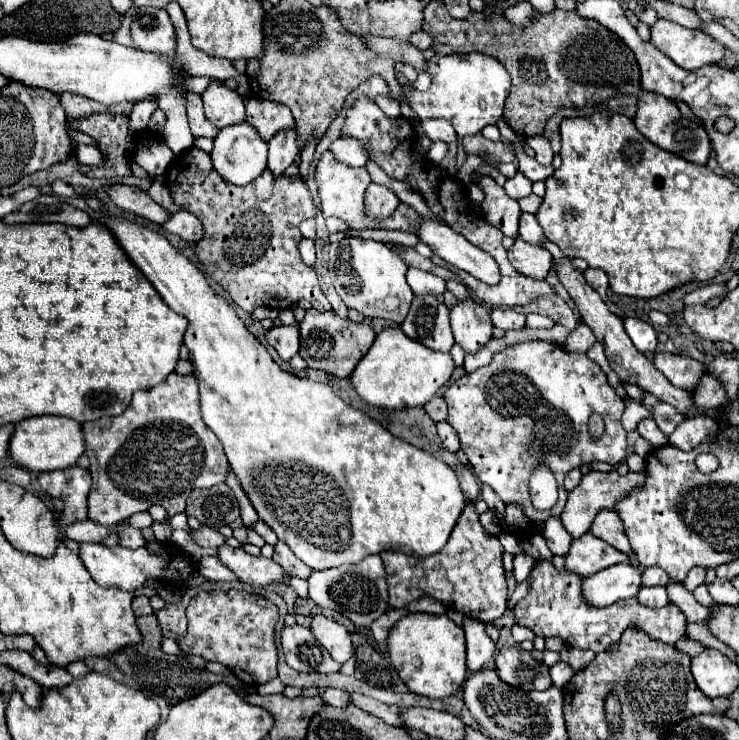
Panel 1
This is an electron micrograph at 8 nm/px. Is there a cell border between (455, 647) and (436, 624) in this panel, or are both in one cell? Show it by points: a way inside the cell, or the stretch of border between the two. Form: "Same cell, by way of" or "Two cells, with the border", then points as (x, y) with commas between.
Same cell, by way of (442, 637)

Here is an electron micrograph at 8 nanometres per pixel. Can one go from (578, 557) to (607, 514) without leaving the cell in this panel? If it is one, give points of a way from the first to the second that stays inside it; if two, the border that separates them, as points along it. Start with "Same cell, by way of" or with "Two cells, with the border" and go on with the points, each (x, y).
Two cells, with the border (589, 532), (594, 537), (598, 537), (598, 539), (602, 539), (603, 542), (614, 547), (614, 549), (630, 556)

